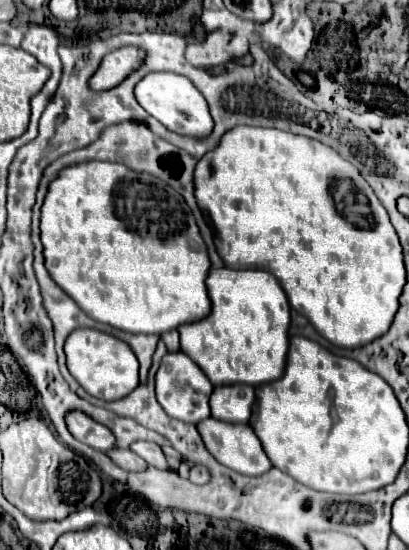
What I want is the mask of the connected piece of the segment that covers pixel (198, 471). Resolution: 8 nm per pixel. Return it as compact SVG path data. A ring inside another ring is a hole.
M192 466L190 468L190 482L194 484L206 484L210 480L210 474L204 466Z

